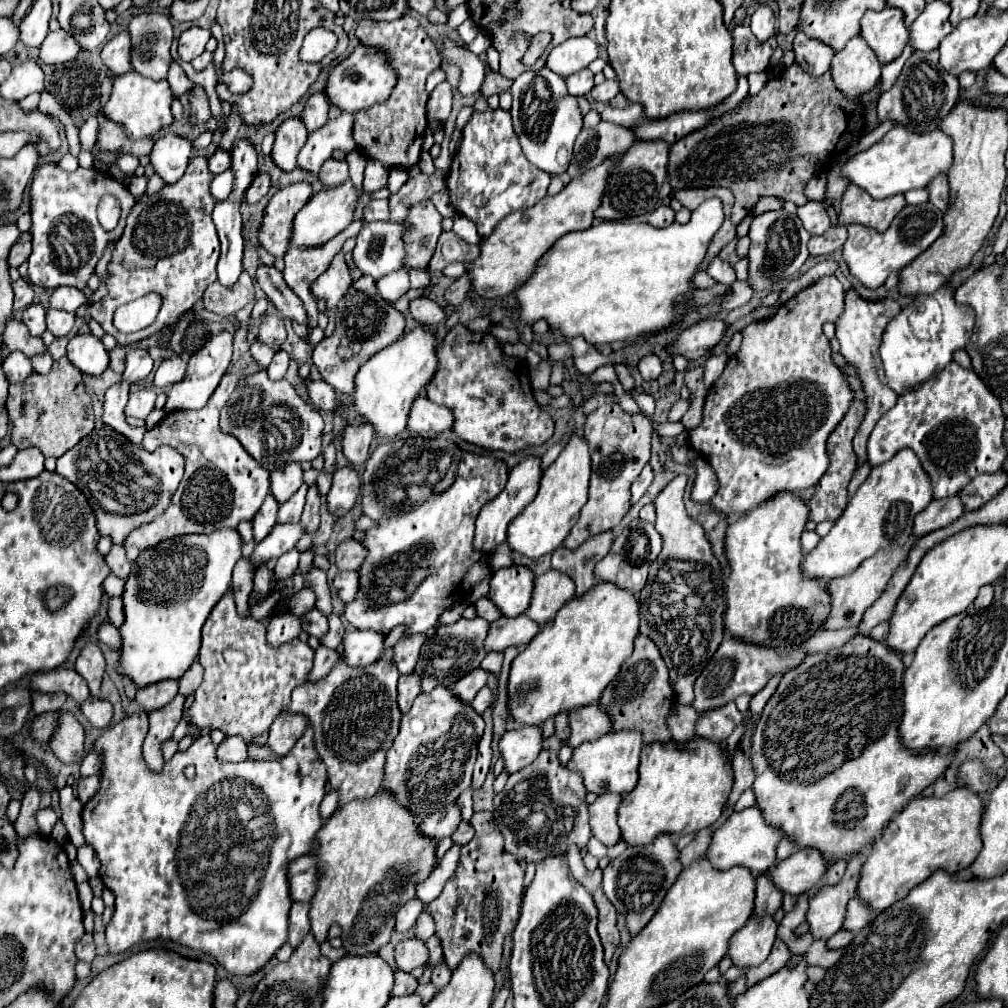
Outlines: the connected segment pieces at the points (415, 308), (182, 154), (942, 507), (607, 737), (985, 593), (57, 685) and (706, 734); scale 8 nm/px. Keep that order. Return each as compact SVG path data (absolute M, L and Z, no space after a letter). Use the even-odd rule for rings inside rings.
M422 296L422 298L416 298L410 302L410 316L420 322L422 326L428 326L428 324L440 324L446 320L446 314L444 314L444 308L438 306L434 300Z
M164 134L154 138L154 148L150 152L150 162L154 172L166 182L174 184L178 178L182 178L188 160L192 152L192 142L176 136L176 134Z
M960 496L958 498L944 498L942 502L930 502L928 508L916 516L914 520L914 536L926 536L938 528L948 526L950 522L954 522L956 518L960 518L964 514L962 510L962 502Z
M622 730L622 732L608 732L596 742L588 742L574 750L570 762L566 764L568 770L574 770L582 776L584 788L598 796L606 792L614 794L628 794L634 790L638 782L638 762L642 752L642 736L638 730Z
M992 586L980 588L978 598L974 600L974 606L976 606L976 608L986 608L986 606L990 606L990 604L992 604L992 596L994 596L994 588L992 588Z
M74 668L38 672L38 680L36 676L32 678L32 688L38 692L64 692L72 696L78 704L82 704L90 696L88 684L82 680L82 676Z
M734 702L718 708L718 710L710 710L706 714L700 716L696 732L698 736L712 740L716 744L726 742L726 738L734 732L734 728L738 724L744 724L748 718L744 718L744 714L736 708Z

